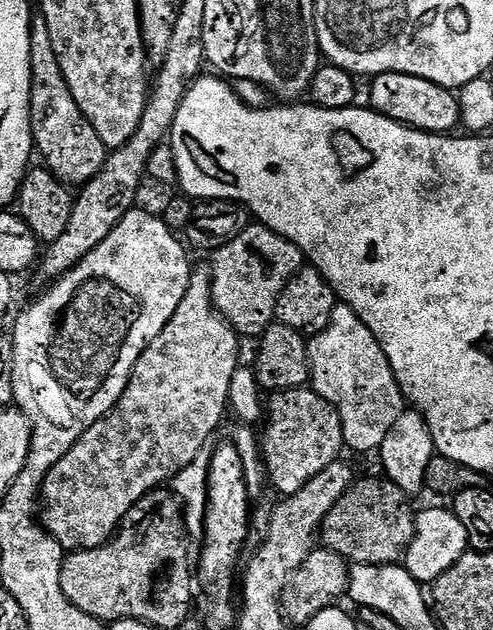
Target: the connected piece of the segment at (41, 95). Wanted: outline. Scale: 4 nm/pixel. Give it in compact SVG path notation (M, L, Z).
M41 16L31 19L30 57L32 58L30 121L37 155L39 157L42 155L41 163L50 169L51 174L60 183L67 186L84 185L92 178L96 178L96 174L100 174L108 149L104 142L100 142L92 122L84 118L84 110L76 106L76 98L72 98L72 90L68 90L64 70L60 70L60 62L56 62L56 50L52 46L52 38L49 37L47 20Z

